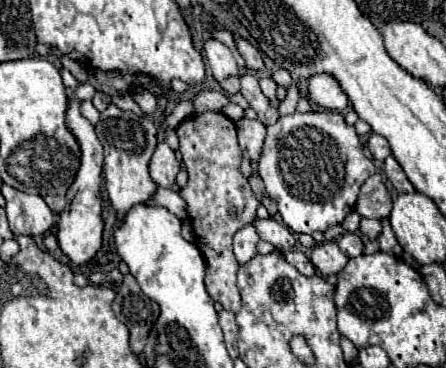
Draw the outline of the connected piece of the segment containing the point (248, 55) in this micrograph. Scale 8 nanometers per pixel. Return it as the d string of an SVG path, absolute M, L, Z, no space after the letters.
M232 34L234 36L234 42L236 42L236 48L238 48L238 52L242 54L242 58L246 60L246 66L248 66L248 70L256 70L256 72L260 72L260 70L264 70L264 62L262 62L262 56L260 56L260 52L248 42L248 40L244 40L244 38L238 38L238 34Z

